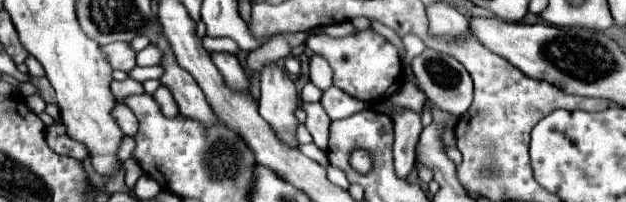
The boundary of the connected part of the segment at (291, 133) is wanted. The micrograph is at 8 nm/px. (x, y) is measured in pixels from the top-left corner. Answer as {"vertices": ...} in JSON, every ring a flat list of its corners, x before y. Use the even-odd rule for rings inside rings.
{"vertices":[[265,64,265,68,261,68,259,114,275,128,277,136,289,146,297,146,297,106,299,96,289,74,283,68,277,68,275,64]]}

